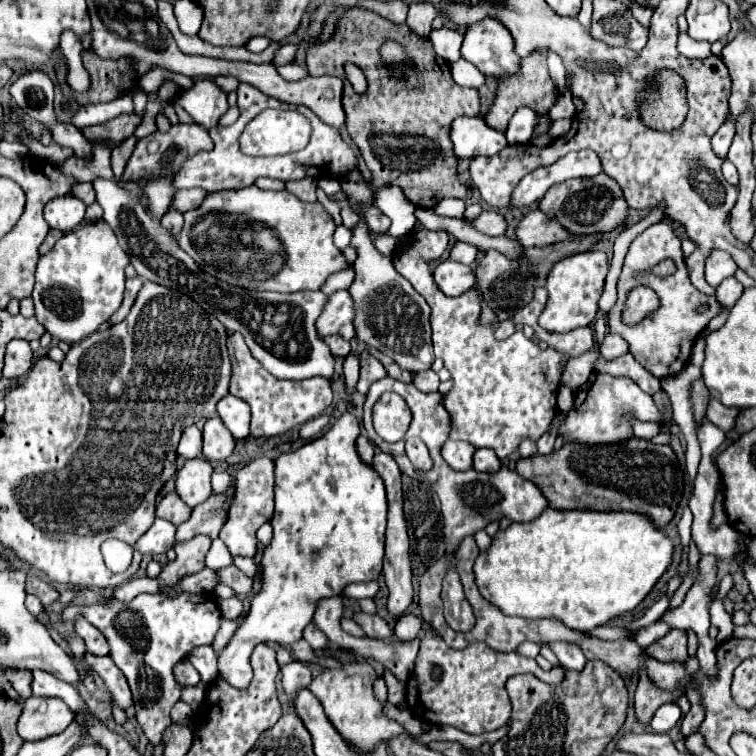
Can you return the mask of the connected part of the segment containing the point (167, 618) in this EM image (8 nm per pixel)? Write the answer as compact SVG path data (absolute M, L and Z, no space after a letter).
M209 592L181 594L173 600L161 594L139 594L127 604L109 598L103 604L77 608L79 612L109 640L109 656L131 686L137 722L149 742L159 744L161 732L171 724L169 710L181 698L181 684L173 678L173 666L195 646L213 642L221 618L215 598Z

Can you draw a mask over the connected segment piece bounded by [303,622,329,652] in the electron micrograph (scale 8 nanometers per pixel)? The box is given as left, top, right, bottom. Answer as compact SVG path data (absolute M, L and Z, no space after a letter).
M311 622L309 626L305 626L305 630L303 630L303 638L311 644L313 650L319 650L319 652L325 650L325 648L327 648L327 642L329 642L327 636L325 636L313 622Z

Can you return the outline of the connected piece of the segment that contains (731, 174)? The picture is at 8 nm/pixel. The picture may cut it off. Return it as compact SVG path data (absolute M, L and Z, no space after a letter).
M725 160L722 164L722 174L725 180L732 186L739 188L739 175L736 167L729 160Z

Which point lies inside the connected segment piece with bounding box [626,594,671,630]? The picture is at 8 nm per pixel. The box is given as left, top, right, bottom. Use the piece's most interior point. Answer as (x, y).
(653, 613)

